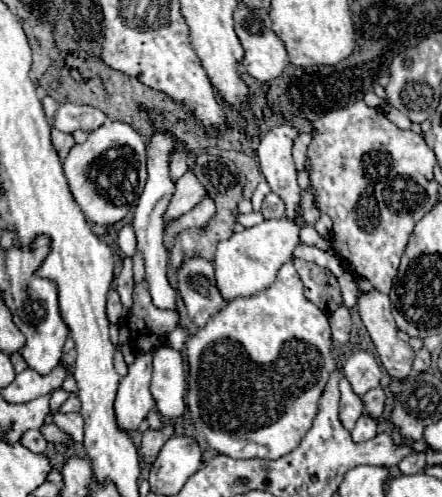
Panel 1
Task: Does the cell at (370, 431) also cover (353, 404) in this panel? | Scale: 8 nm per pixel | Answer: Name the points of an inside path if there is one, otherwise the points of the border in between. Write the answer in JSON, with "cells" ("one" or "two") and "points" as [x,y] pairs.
{"cells":"two","points":[[351,432],[355,428],[357,421],[361,418],[361,415],[363,415],[365,411]]}

